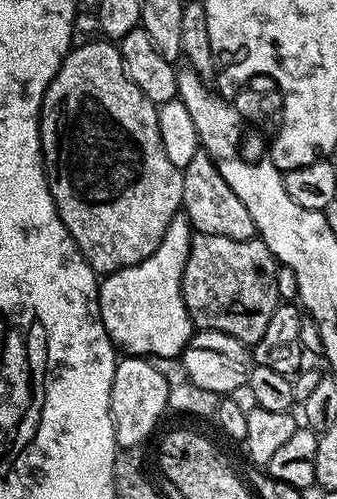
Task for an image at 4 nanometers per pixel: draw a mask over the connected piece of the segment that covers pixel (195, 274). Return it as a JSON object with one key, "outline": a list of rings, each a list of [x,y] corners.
{"outline":[[[195,234],[182,274],[182,296],[195,328],[219,331],[253,345],[264,337],[264,328],[279,305],[276,273],[279,262],[257,237],[232,241],[232,237]]]}

